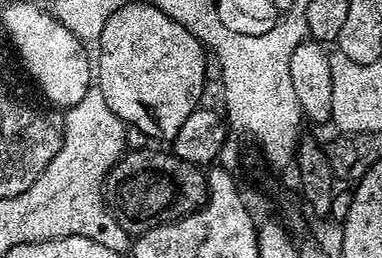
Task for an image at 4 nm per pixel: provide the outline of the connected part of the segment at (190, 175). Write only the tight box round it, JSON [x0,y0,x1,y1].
[102,147,208,235]

